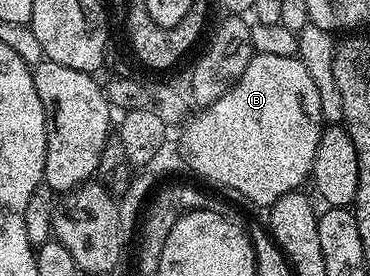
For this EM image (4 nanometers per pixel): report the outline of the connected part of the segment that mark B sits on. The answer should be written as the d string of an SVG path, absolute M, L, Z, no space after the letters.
M257 54L247 66L247 70L243 70L243 74L231 86L231 90L227 90L227 94L223 94L214 104L207 108L200 109L196 113L198 116L190 115L183 124L183 153L184 163L187 165L188 171L198 172L205 180L210 180L213 184L218 184L221 188L230 188L233 192L238 192L241 196L246 196L253 204L265 204L264 206L272 206L278 198L288 192L296 192L302 187L301 183L310 179L313 171L313 158L315 150L319 144L319 138L323 131L323 121L321 118L321 103L319 102L319 92L313 88L311 82L311 74L307 74L307 66L303 66L303 62L297 56L280 56L279 54Z

